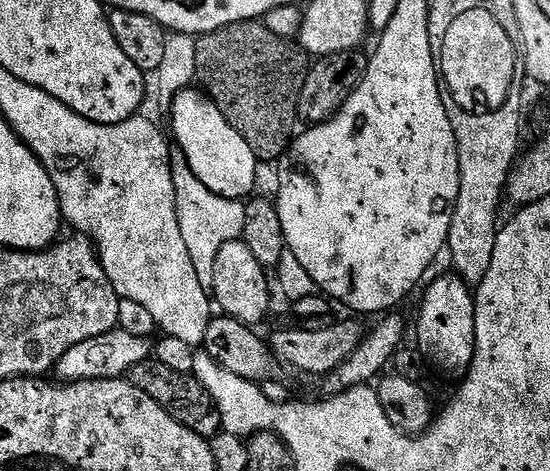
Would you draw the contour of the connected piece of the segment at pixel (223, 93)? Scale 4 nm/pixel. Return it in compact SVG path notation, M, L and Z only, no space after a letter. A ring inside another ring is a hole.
M247 20L245 22L234 23L231 26L222 27L220 30L215 30L211 34L200 35L196 38L197 45L197 77L204 89L204 92L208 94L218 109L221 110L222 115L229 125L233 126L233 129L237 130L237 133L241 134L241 137L248 142L249 149L252 150L253 155L257 161L278 162L283 155L286 154L287 148L291 144L291 140L295 129L293 129L295 123L298 122L298 106L300 101L300 95L304 91L305 81L307 80L308 73L310 71L311 57L302 46L298 44L296 40L291 40L283 37L279 37L277 34L269 30L260 20Z

